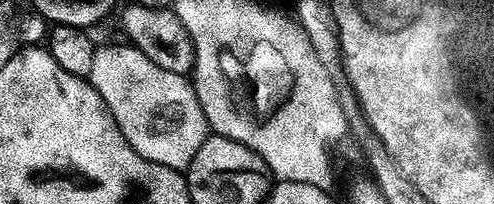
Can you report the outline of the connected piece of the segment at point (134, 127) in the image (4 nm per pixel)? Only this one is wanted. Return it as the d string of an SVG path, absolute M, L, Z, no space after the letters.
M127 42L97 47L94 66L86 79L106 102L108 112L114 114L126 142L158 166L188 169L198 146L210 135L208 119L202 114L191 79L174 74L174 70L162 70L158 62L150 62L142 50Z

